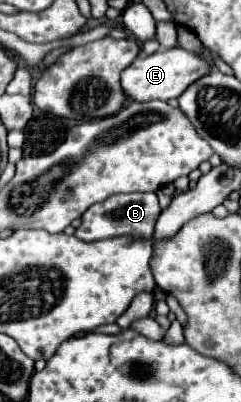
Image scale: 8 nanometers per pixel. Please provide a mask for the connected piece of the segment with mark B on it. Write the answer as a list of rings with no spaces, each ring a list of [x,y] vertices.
[[[120,193],[110,195],[106,201],[92,205],[84,215],[82,223],[76,229],[74,237],[80,237],[82,241],[98,241],[98,239],[110,239],[110,237],[134,237],[134,239],[148,239],[154,233],[154,225],[160,215],[160,205],[156,193]]]

